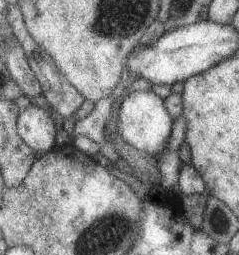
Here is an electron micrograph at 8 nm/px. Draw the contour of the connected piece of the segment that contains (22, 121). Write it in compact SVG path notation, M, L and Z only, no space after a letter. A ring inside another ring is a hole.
M33 104L17 113L17 132L24 143L34 151L49 151L56 145L54 123L50 114Z

